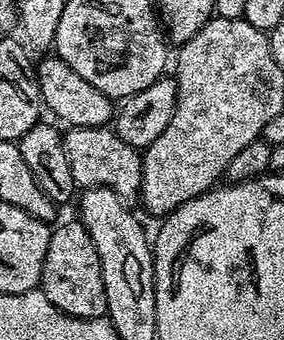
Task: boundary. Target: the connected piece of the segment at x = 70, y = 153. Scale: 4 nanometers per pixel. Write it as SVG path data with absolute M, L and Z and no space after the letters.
M103 125L69 127L64 130L63 136L74 186L82 190L110 189L122 199L136 198L140 194L142 154L123 143L116 131Z

